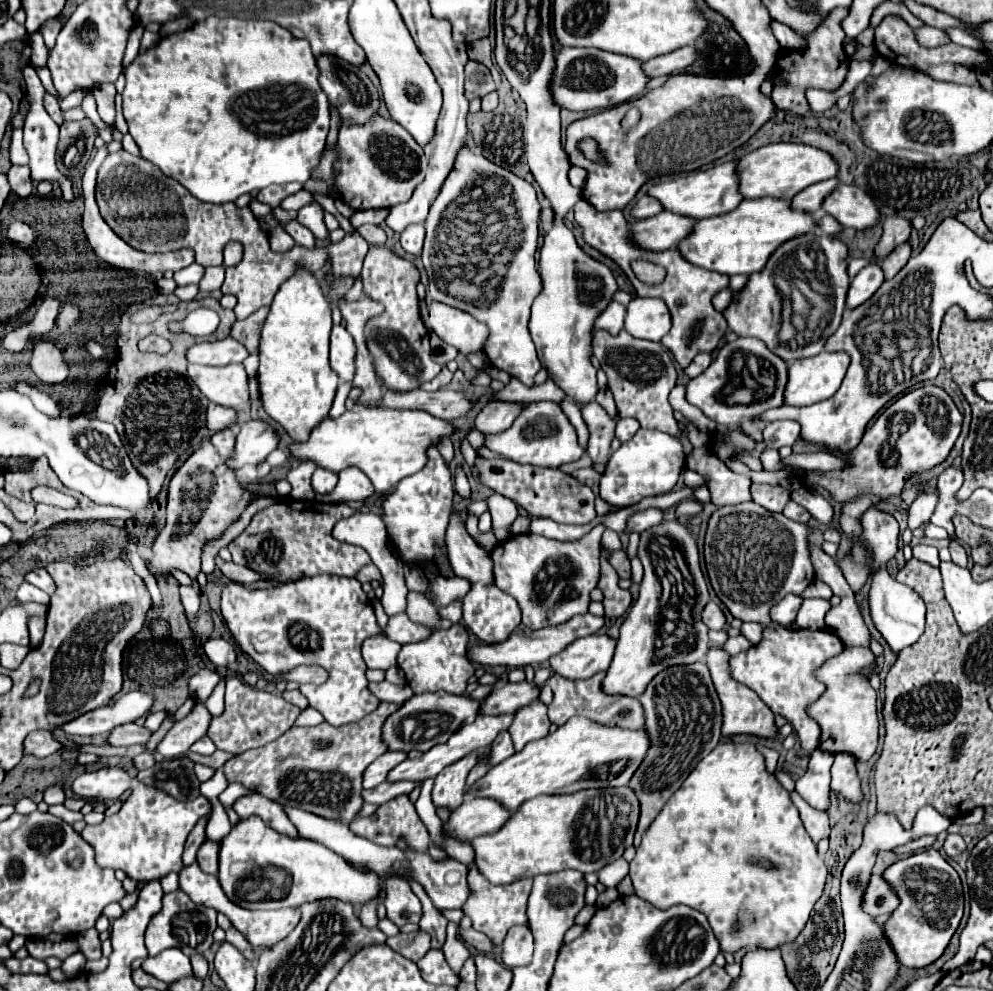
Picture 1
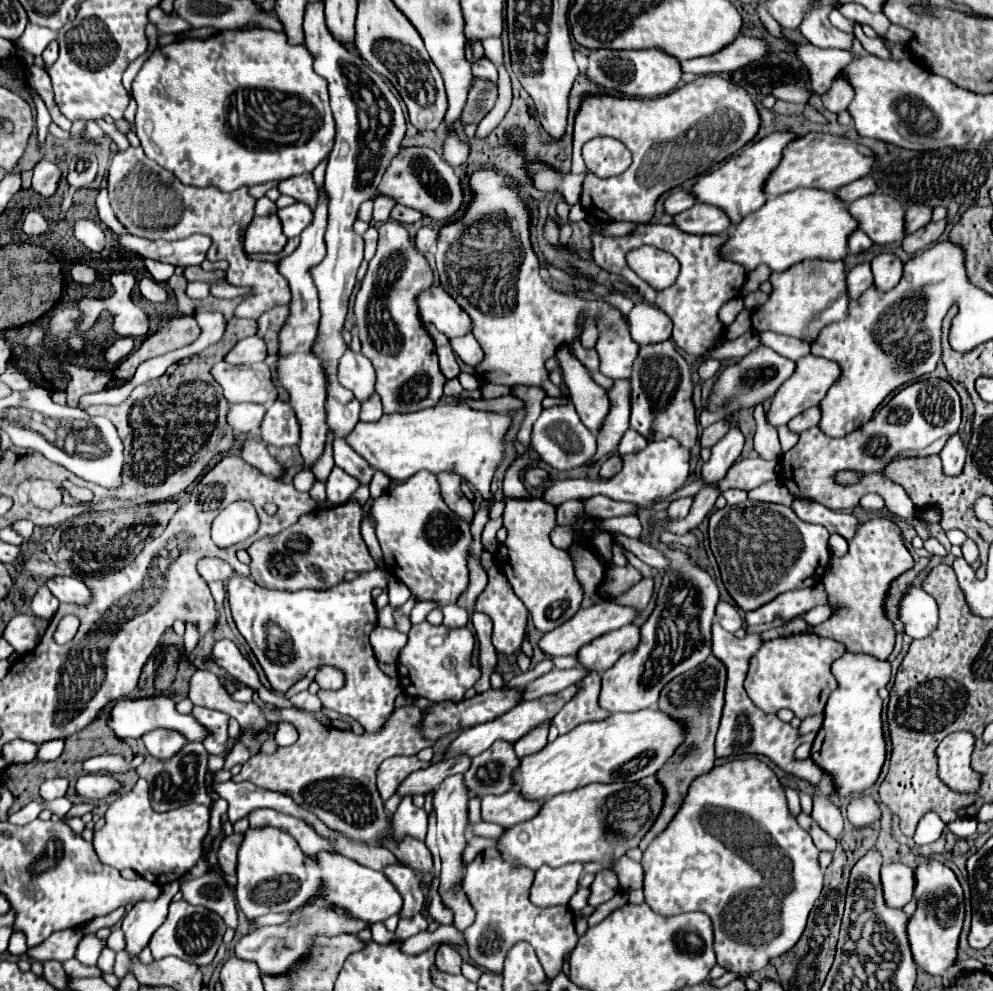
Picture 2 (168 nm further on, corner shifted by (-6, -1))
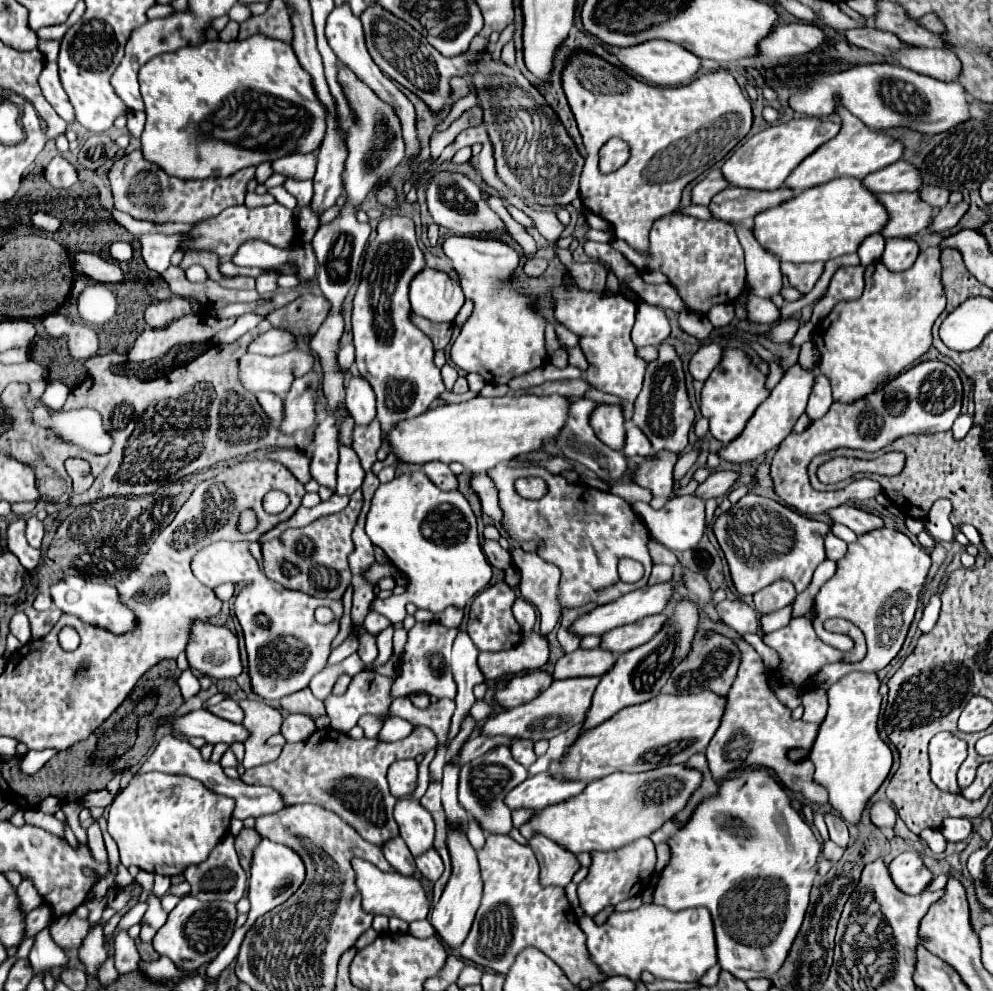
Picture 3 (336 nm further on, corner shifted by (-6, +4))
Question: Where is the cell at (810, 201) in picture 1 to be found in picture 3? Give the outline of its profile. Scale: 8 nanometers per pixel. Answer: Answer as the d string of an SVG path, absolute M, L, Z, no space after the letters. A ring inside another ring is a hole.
M900 159L864 179L864 185L872 193L896 193L896 191L918 191L922 187L922 175L912 163Z

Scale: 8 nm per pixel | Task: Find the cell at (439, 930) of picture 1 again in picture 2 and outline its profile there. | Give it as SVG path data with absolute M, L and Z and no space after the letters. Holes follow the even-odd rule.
M440 944L436 950L436 966L450 974L460 974L462 956L450 944Z

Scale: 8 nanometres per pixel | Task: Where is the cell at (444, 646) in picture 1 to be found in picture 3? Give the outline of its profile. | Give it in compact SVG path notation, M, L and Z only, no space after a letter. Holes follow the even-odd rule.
M428 621L428 623L416 623L410 631L408 631L408 643L404 647L404 657L402 657L402 665L400 665L400 671L398 671L398 677L394 679L392 683L392 697L406 697L406 695L412 695L412 693L428 693L432 697L448 697L448 699L454 699L456 697L456 683L452 679L452 673L446 671L442 673L442 665L440 667L434 667L432 665L432 659L434 657L444 657L444 663L448 663L448 655L450 655L450 649L452 649L452 643L454 643L454 637L456 637L456 629L446 629L444 625L440 623L434 623L434 621Z

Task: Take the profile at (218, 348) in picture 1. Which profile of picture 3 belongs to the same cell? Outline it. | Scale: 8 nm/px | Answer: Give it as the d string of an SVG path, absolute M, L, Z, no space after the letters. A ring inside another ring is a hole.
M270 329L262 333L256 341L250 345L250 353L260 355L280 355L286 351L292 351L296 347L296 337L286 329Z

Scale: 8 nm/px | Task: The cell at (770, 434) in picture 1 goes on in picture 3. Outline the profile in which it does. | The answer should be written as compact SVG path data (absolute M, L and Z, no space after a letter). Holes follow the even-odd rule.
M816 373L814 377L814 387L812 387L812 393L810 393L810 401L808 401L808 407L806 407L806 413L808 417L814 421L814 419L820 419L826 415L826 411L830 409L832 405L832 387L828 383L828 377Z

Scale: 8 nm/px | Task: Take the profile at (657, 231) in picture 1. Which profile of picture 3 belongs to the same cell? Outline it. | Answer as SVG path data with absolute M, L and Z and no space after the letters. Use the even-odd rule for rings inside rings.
M730 185L726 191L720 191L708 207L716 219L732 221L732 223L748 223L760 211L766 211L768 207L776 207L792 197L794 191L788 187L780 187L776 191L748 191Z

